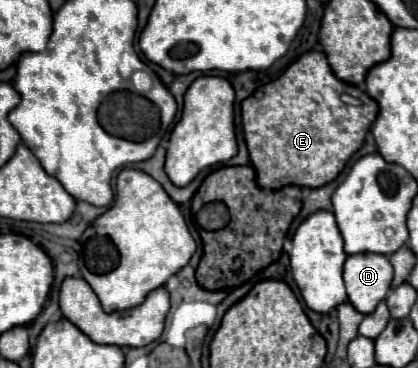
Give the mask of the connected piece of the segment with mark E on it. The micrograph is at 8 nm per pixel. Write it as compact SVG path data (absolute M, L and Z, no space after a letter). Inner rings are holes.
M306 52L294 64L290 64L288 70L278 80L258 88L252 96L248 96L242 102L242 130L244 130L252 168L256 170L258 184L262 188L278 190L290 184L320 188L332 182L344 170L348 158L354 152L358 152L360 146L364 144L366 132L376 120L376 114L378 114L378 104L356 86L338 82L338 78L334 78L334 72L330 70L330 64L322 52ZM342 94L350 94L358 98L362 104L346 106L340 100Z

